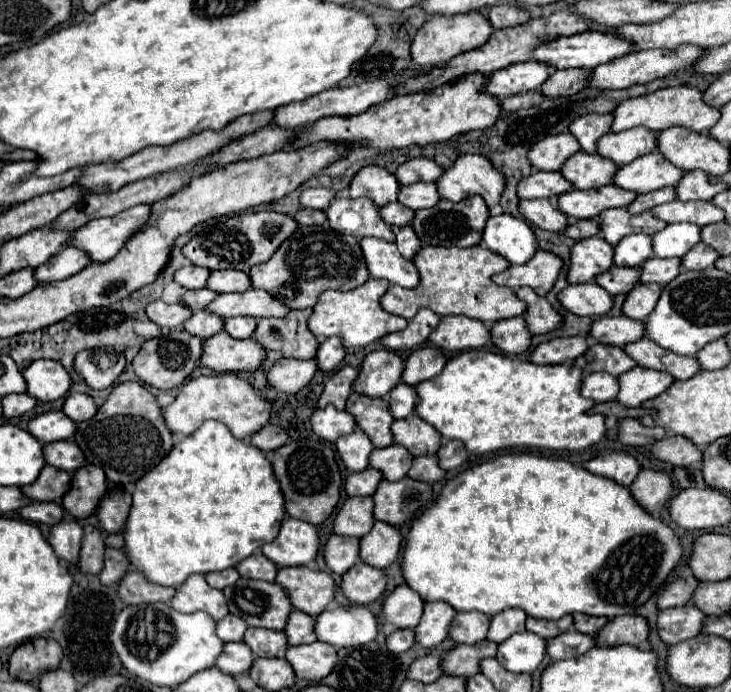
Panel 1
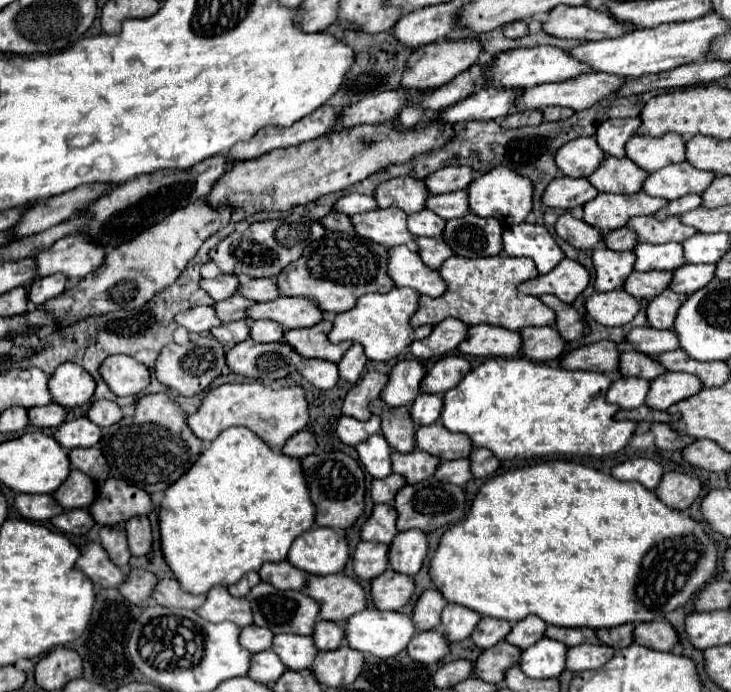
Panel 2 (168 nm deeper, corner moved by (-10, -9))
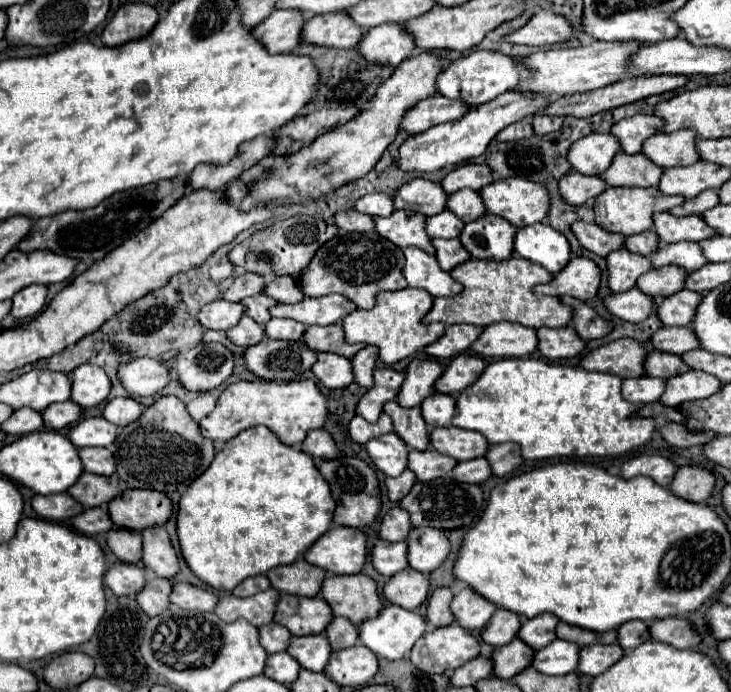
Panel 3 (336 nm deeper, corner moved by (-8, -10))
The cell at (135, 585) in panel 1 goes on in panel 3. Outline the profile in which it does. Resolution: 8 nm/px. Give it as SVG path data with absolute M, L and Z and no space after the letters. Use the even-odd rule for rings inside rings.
M179 582L173 586L171 592L171 602L185 608L185 610L197 610L197 612L213 612L219 598L217 594L191 586L187 582Z

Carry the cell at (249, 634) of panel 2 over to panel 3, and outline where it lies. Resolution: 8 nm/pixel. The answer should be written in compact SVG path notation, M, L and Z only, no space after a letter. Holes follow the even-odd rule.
M267 624L259 628L259 638L263 648L269 654L275 652L283 652L289 648L289 638L293 638L293 634L289 634L289 630L285 630L285 626L277 626L277 624Z

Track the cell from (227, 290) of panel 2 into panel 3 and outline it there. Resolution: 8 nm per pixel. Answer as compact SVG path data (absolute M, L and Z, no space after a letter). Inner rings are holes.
M245 272L233 280L231 288L227 288L223 298L229 302L241 302L243 298L263 294L263 290L265 290L265 278L253 272Z

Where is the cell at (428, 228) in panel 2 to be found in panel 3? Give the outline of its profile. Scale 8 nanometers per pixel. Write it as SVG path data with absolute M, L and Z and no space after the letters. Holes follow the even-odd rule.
M451 210L427 218L427 232L431 238L459 238L463 226L461 218L457 218Z

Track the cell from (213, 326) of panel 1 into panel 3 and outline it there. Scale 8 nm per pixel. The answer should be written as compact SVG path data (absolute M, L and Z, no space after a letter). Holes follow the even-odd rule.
M243 316L237 326L227 330L227 336L237 346L255 346L257 342L261 342L265 338L265 328L261 324L257 324L253 318Z

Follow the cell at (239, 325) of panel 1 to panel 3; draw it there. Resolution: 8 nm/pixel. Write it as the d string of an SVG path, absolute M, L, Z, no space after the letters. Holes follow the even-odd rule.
M271 318L265 324L265 334L267 338L273 340L299 340L305 334L305 324L295 322L295 320L285 320L285 318Z

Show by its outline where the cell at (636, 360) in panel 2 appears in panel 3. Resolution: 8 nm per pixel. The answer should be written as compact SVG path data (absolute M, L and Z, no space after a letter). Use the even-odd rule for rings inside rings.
M653 350L647 360L645 360L645 370L649 376L657 376L657 378L673 378L677 374L689 372L691 368L685 366L685 362L681 360L681 356L675 354L667 354L667 352L659 352Z

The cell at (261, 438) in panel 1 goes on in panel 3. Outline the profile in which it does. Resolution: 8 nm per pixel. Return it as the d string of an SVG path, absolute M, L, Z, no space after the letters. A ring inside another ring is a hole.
M319 428L319 430L309 430L305 442L301 444L301 450L311 454L315 460L333 460L333 458L339 458L339 448L333 440L333 436L325 430L325 428Z

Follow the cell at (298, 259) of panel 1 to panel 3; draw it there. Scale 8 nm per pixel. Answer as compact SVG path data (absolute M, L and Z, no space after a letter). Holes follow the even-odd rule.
M341 232L329 240L313 258L313 262L301 274L301 288L305 296L327 296L343 294L351 298L357 308L373 308L375 298L383 290L407 288L401 266L405 264L403 250L393 246L393 242L381 238L375 232Z

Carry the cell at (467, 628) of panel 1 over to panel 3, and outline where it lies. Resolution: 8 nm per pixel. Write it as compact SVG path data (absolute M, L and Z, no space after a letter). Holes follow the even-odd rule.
M497 610L483 628L481 638L491 646L503 646L517 636L521 622L521 616L513 614L511 610Z

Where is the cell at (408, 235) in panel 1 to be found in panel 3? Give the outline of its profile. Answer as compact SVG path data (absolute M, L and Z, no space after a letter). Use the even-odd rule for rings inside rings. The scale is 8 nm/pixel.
M433 238L433 246L437 248L437 260L445 272L451 272L457 264L463 264L471 258L471 254L461 246L461 240L441 240Z

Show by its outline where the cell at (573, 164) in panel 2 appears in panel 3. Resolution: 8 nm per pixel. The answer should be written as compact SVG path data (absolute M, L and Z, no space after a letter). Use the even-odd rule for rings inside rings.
M589 134L571 146L567 158L577 172L599 176L611 166L611 160L619 150L621 146L613 134Z

